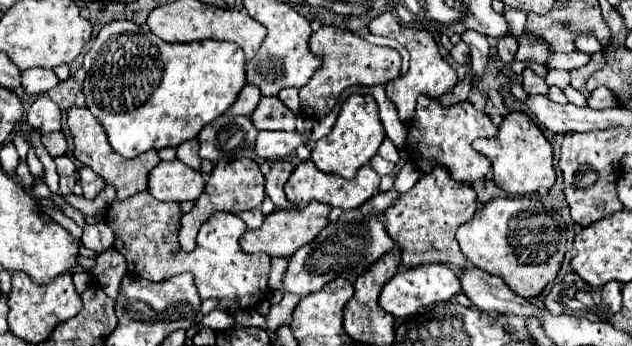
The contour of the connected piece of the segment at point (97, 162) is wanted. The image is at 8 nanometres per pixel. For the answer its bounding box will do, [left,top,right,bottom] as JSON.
[68,105,160,199]

